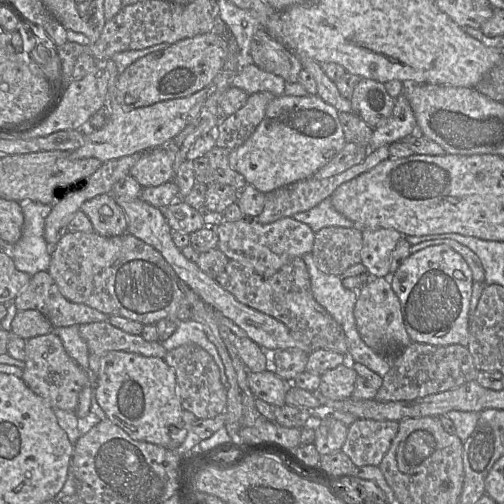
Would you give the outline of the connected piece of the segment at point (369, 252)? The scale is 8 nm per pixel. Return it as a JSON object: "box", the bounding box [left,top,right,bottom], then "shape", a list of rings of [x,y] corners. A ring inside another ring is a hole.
{"box":[361,229,403,278],"shape":[[[394,229],[363,230],[361,263],[376,278],[390,273],[391,255],[403,235]]]}

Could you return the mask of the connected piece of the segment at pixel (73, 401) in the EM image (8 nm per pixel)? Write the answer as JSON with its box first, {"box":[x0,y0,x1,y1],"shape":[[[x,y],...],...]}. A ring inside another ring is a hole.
{"box":[22,332,91,412],"shape":[[[53,332],[29,338],[25,342],[25,368],[22,380],[52,408],[75,412],[81,391],[91,386],[87,372],[66,352],[61,339]]]}

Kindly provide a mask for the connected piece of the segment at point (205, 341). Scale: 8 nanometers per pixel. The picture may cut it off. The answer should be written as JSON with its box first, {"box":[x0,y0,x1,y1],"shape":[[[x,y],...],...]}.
{"box":[161,319,229,388],"shape":[[[189,319],[178,323],[175,332],[165,341],[161,342],[167,351],[177,348],[183,344],[193,343],[205,349],[214,359],[220,371],[222,384],[229,388],[228,378],[225,373],[223,361],[217,351],[216,346],[208,339],[202,326]]]}

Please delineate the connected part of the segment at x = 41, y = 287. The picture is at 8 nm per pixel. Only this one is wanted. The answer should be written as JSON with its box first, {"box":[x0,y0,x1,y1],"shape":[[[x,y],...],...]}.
{"box":[13,271,109,327],"shape":[[[47,271],[33,275],[13,303],[18,311],[38,310],[48,318],[53,327],[103,322],[109,318],[95,308],[67,300]]]}

